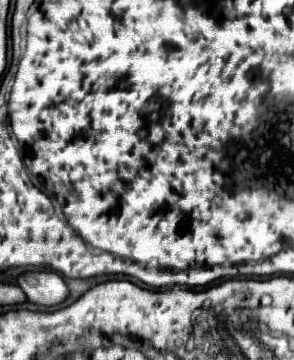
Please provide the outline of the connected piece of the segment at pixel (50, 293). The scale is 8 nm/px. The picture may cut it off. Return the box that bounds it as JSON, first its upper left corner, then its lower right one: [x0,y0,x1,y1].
[18,271,68,307]

